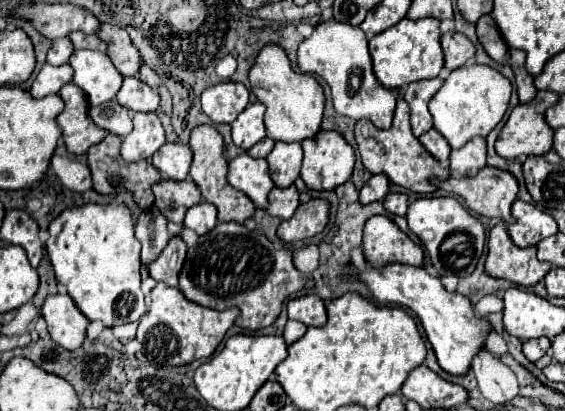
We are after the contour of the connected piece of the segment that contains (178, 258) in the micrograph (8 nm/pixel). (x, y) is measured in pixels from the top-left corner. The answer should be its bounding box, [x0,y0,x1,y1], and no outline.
[148,237,186,287]

